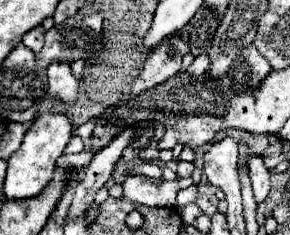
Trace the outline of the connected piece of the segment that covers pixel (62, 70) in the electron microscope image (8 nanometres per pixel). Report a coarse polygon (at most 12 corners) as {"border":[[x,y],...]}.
{"border":[[50,64],[48,94],[76,102],[80,84],[68,64]]}

